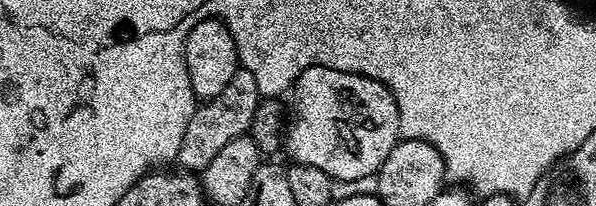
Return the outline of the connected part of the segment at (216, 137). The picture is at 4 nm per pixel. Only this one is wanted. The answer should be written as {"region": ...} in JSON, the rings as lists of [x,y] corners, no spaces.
{"region":[[[240,69],[232,81],[216,97],[205,100],[198,112],[191,114],[184,124],[186,132],[182,135],[182,140],[178,143],[178,163],[177,166],[186,173],[201,173],[208,165],[212,165],[212,157],[228,145],[236,137],[247,134],[252,125],[252,117],[256,113],[260,96],[256,77],[248,73],[245,69]]]}

